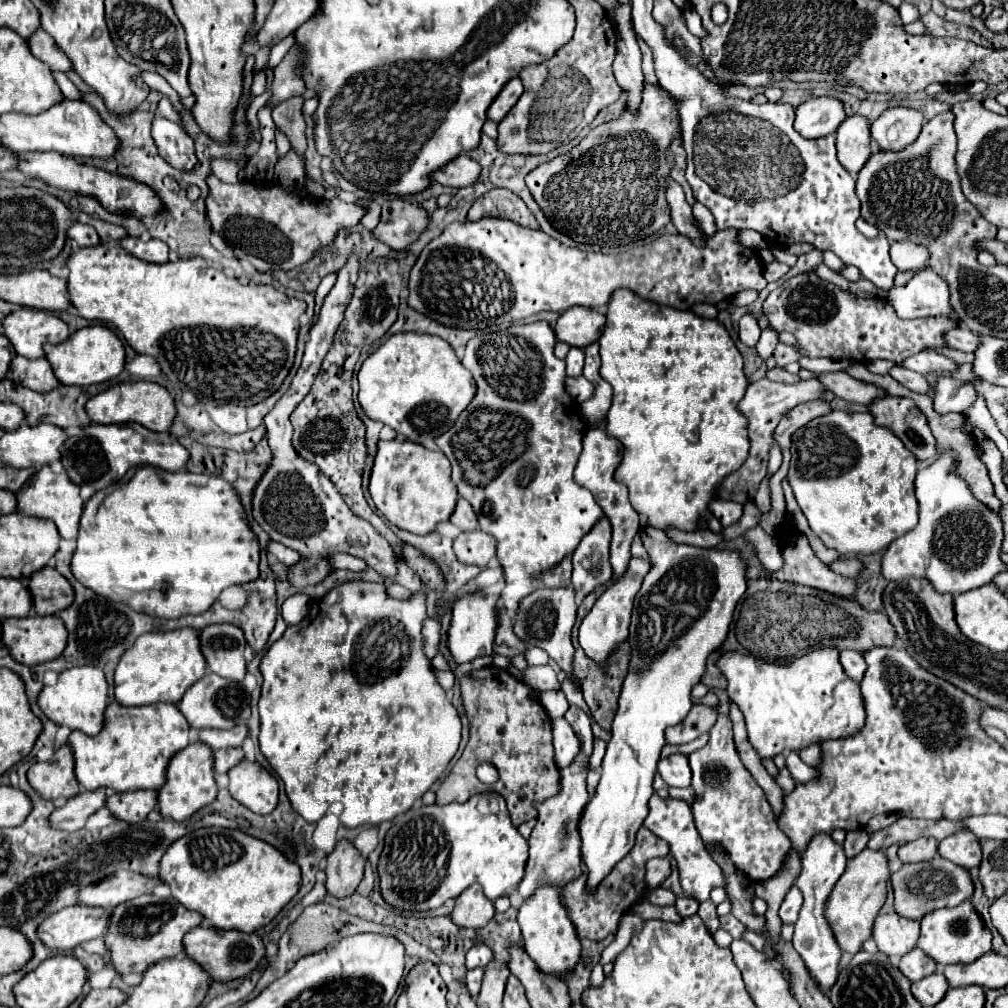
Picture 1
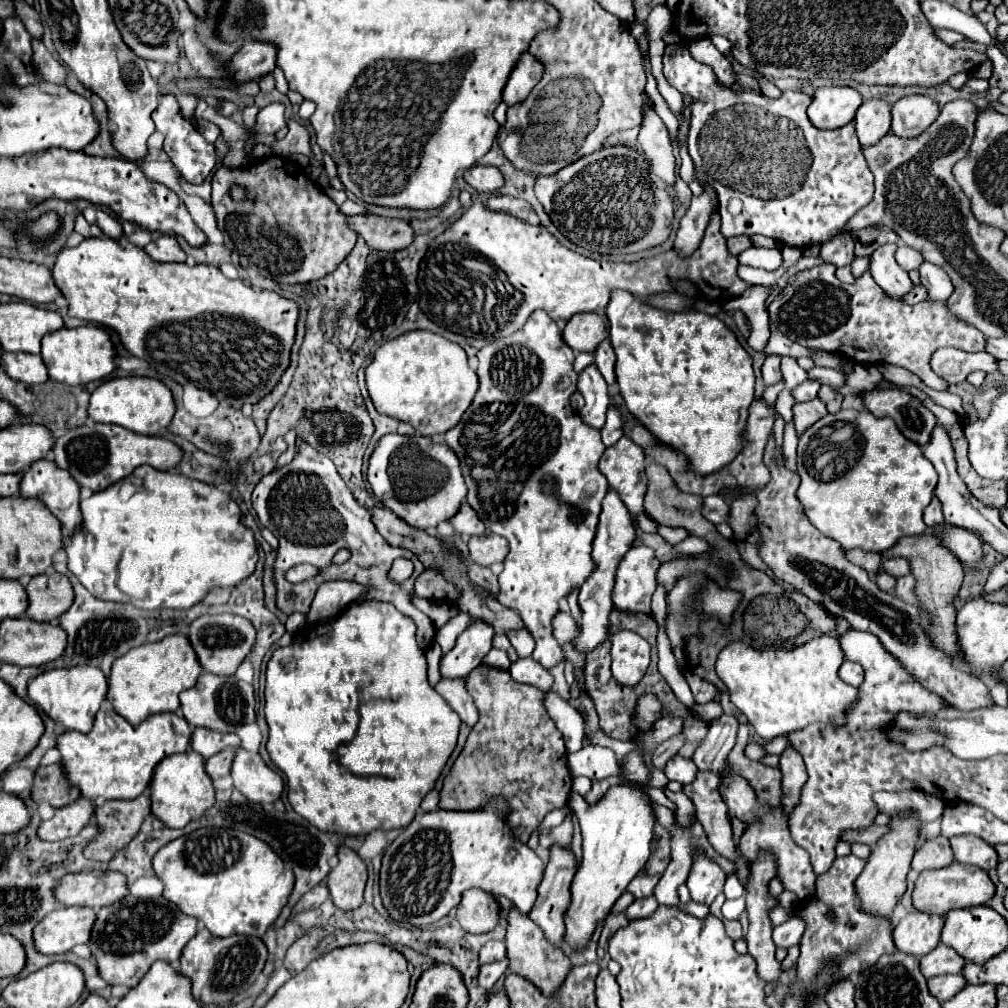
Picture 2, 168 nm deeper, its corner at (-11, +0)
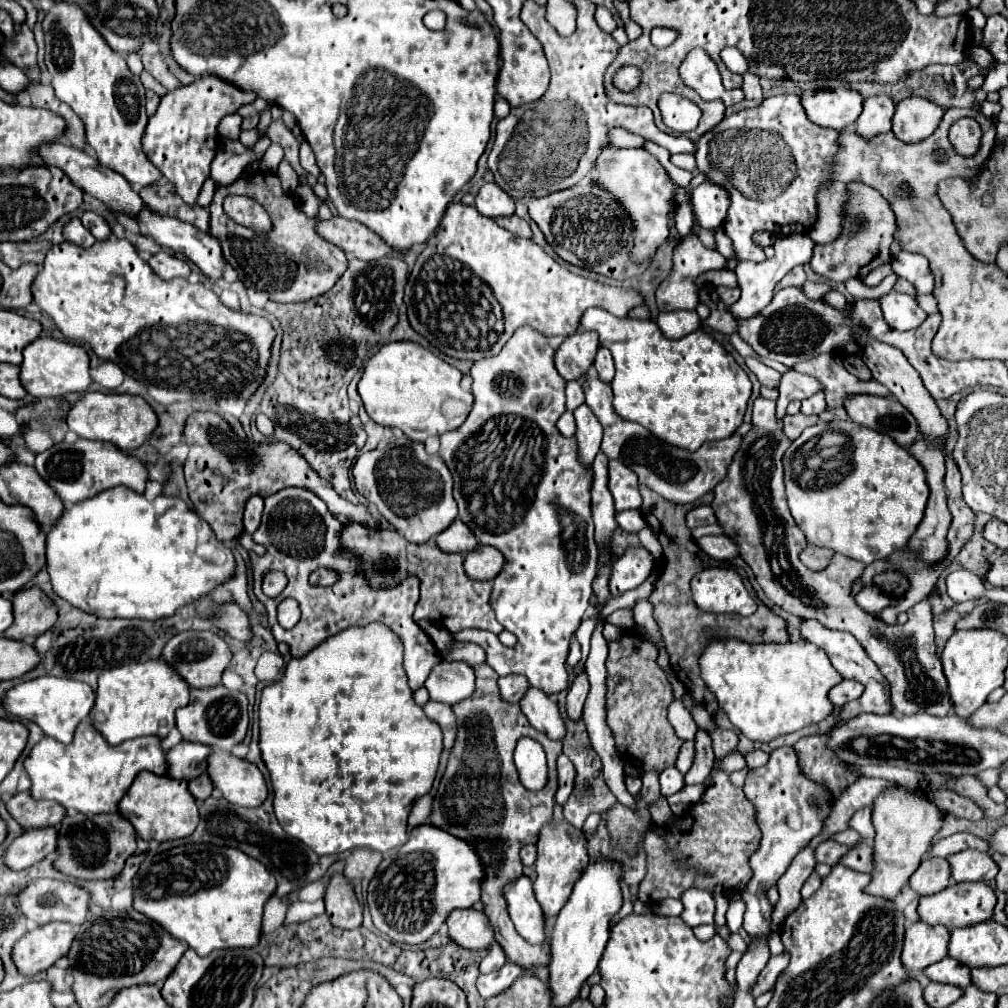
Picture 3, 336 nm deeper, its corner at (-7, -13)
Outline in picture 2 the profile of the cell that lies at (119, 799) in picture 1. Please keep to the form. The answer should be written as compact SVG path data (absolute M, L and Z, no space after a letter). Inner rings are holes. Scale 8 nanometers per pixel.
M141 794L137 796L135 800L109 800L109 802L103 802L95 808L95 822L97 822L97 836L85 846L85 858L89 860L95 860L95 862L109 862L115 852L119 852L121 848L125 848L125 844L129 844L143 820L151 814L151 800L149 800L149 794Z

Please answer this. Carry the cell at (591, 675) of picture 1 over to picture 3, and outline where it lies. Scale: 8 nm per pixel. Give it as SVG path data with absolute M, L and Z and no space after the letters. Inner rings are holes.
M637 631L625 633L625 653L623 641L609 641L607 657L607 725L613 731L615 747L625 759L641 761L641 769L675 767L677 751L683 745L683 739L677 737L675 729L667 721L667 707L673 701L673 687L669 677L675 677L673 671L661 669L657 665L657 647L643 639Z

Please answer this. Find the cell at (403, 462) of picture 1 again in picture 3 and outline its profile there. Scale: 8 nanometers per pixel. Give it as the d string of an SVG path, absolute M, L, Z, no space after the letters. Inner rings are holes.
M399 441L383 449L363 453L353 465L357 491L373 505L381 517L393 525L407 541L425 543L447 529L457 517L453 497L453 477L439 455L429 455L423 443Z

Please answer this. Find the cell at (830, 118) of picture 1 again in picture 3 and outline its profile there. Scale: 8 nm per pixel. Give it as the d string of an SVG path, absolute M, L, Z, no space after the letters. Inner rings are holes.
M849 89L807 91L803 93L801 103L811 123L835 131L853 127L863 111L863 97Z

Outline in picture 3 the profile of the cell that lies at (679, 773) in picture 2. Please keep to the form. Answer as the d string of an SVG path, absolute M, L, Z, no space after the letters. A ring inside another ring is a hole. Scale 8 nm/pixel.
M669 767L669 769L663 769L661 775L659 775L659 783L661 783L661 795L673 795L677 791L683 789L685 781L683 781L683 775L679 769L675 767Z

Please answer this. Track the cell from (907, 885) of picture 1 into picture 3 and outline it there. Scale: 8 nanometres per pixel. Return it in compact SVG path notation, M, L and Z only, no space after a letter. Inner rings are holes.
M953 883L945 887L941 893L921 897L917 913L929 925L945 925L947 929L953 929L953 927L975 925L975 923L991 919L995 903L997 903L995 893L991 891L987 883Z

